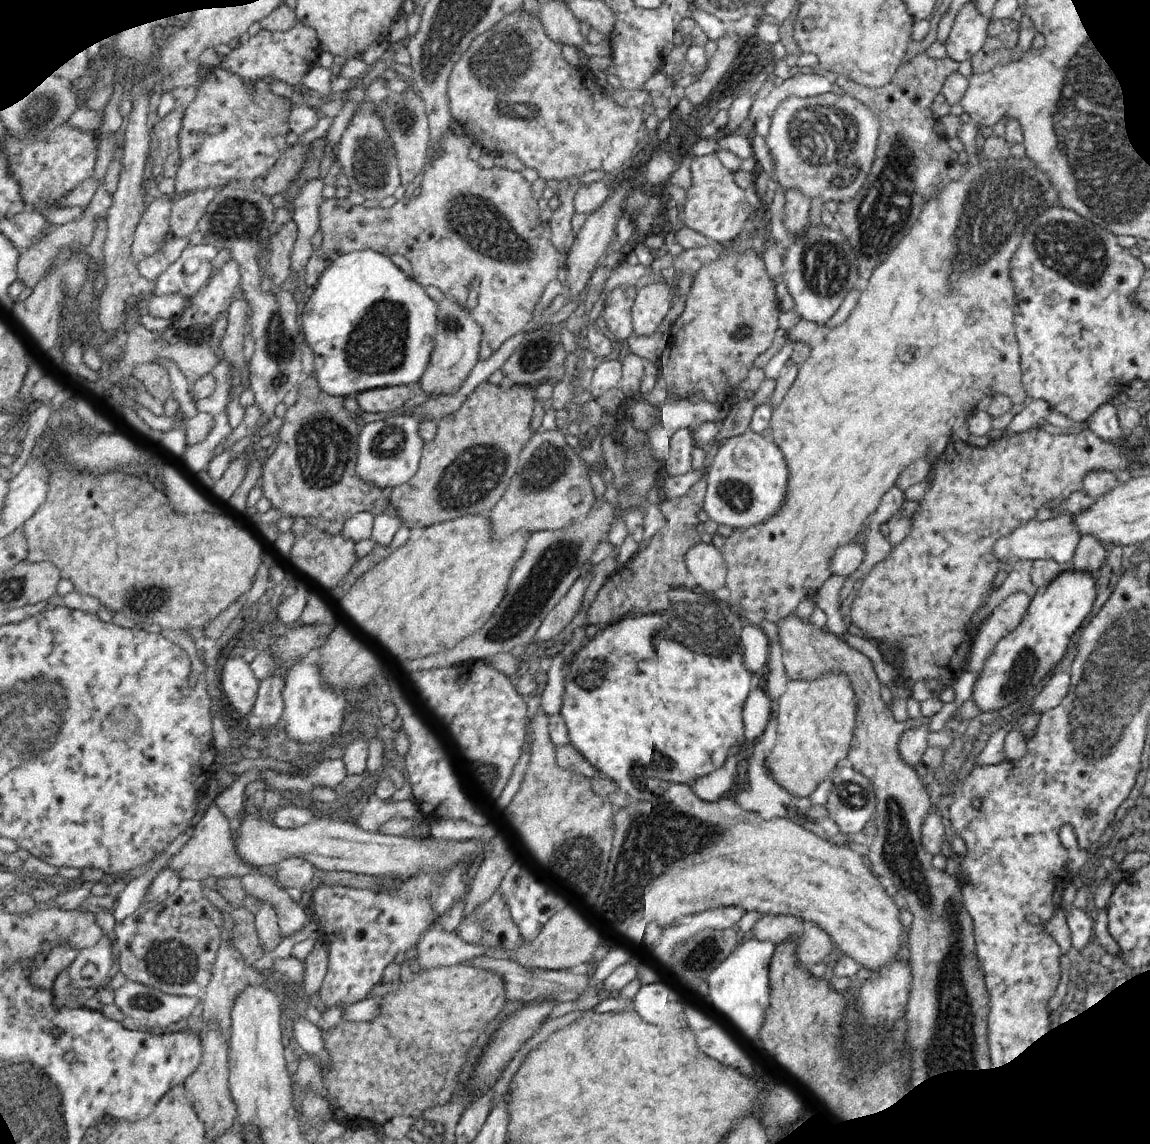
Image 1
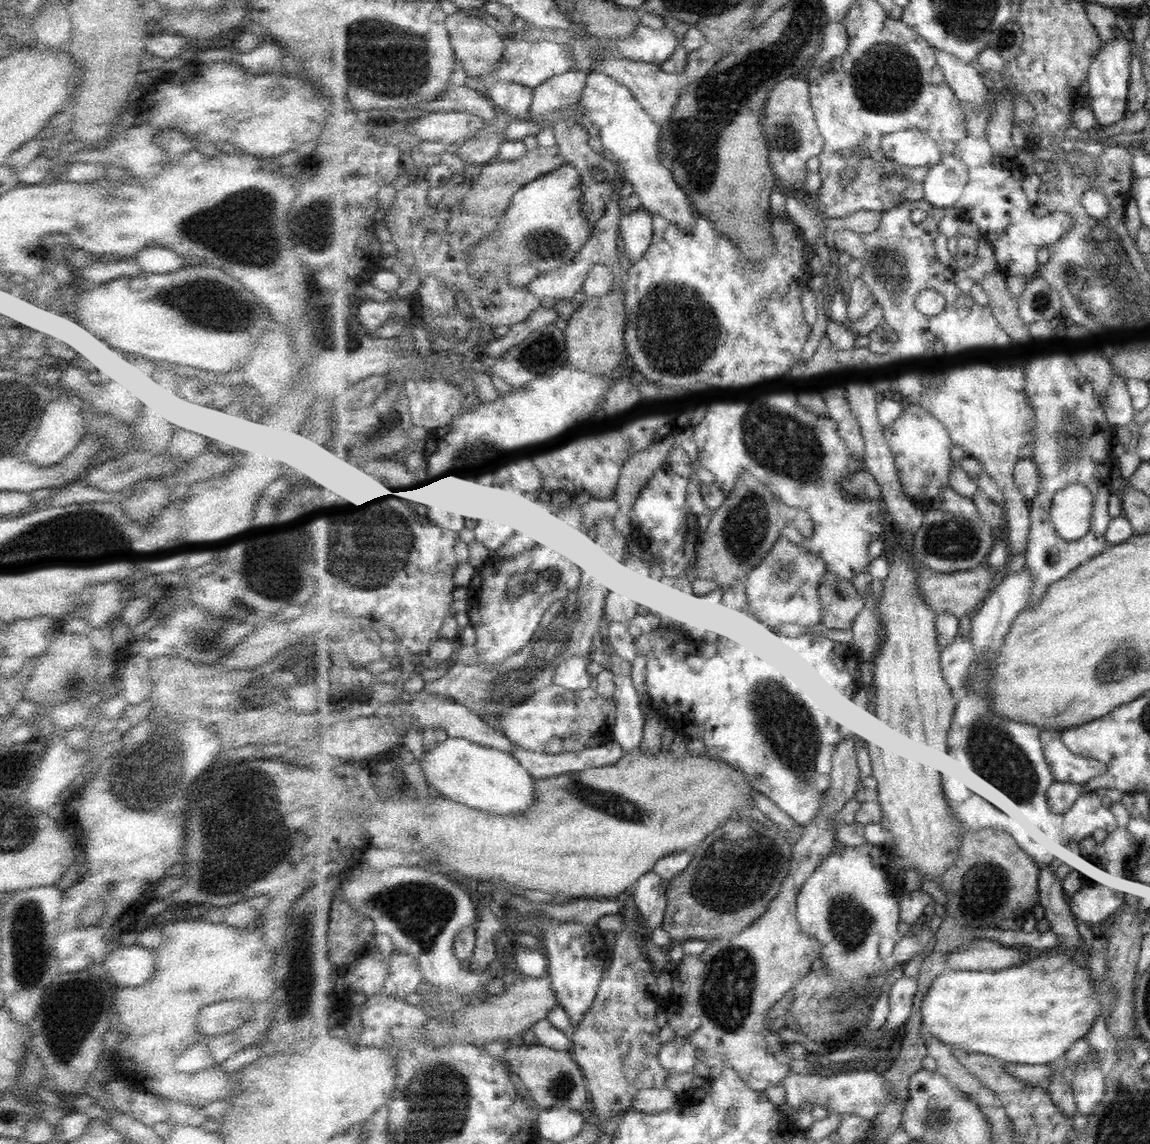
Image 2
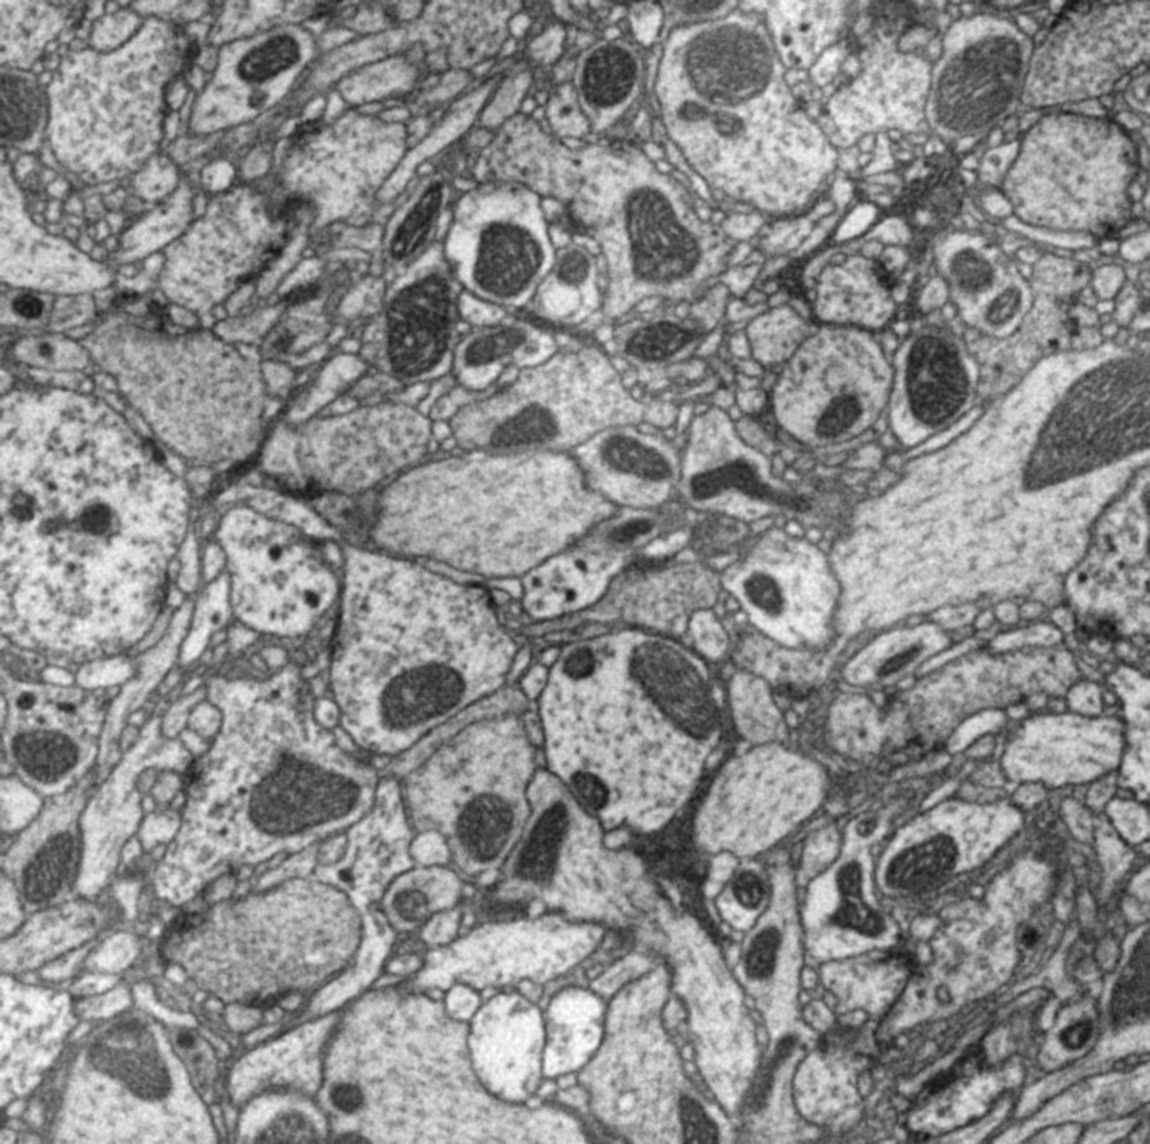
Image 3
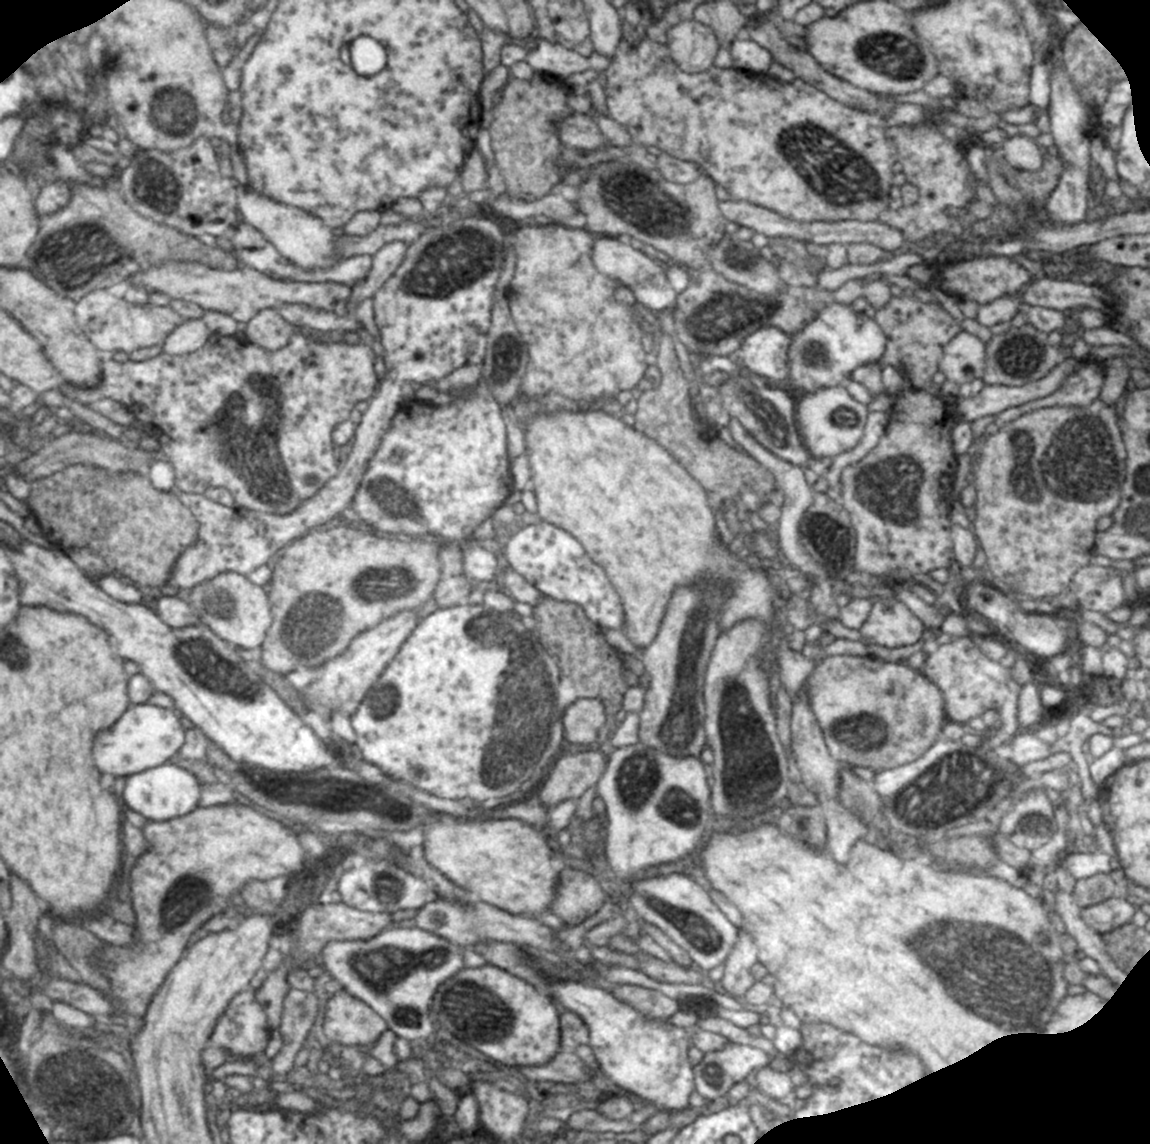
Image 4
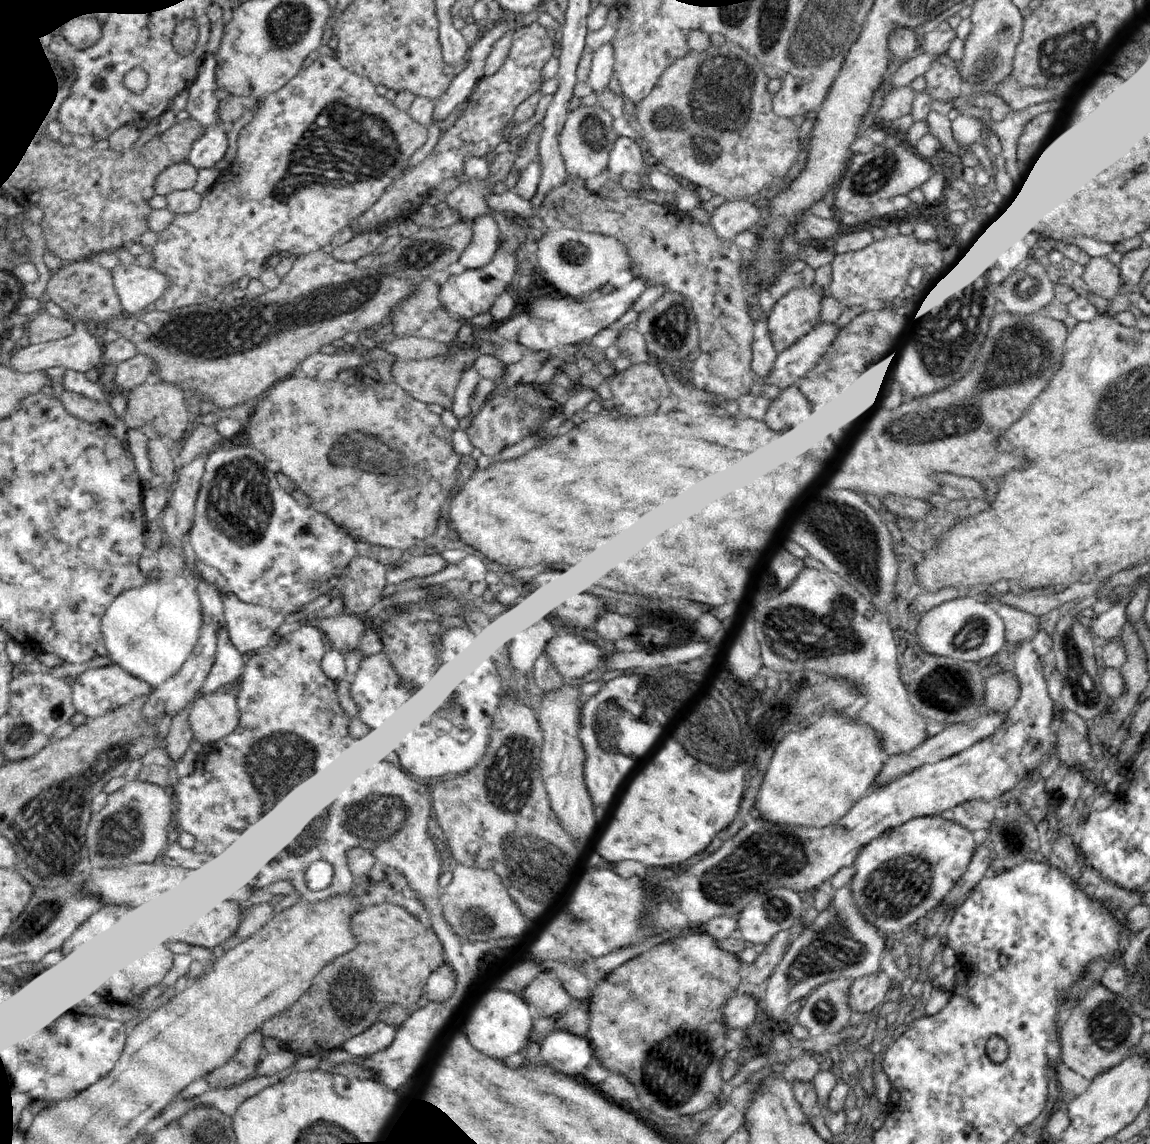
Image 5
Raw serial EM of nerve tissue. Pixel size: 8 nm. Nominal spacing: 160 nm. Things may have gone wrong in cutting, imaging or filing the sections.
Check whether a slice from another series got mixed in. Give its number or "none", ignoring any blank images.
2

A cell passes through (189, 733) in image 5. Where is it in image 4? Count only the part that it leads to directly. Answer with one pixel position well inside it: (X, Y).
(187, 340)

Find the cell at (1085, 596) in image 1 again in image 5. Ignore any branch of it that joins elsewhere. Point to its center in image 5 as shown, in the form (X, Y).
(899, 878)

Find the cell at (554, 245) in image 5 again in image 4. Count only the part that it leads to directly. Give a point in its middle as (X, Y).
(828, 423)

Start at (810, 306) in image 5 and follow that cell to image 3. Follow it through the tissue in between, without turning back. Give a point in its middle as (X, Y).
(774, 337)

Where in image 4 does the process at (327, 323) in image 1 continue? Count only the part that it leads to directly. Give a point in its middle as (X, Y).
(838, 342)

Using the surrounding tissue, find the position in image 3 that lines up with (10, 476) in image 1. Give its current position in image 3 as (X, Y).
(84, 252)

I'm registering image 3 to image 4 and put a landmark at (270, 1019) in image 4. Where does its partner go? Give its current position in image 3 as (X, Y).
(817, 1056)

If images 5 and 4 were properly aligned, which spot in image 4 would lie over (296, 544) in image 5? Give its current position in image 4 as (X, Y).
(458, 323)

